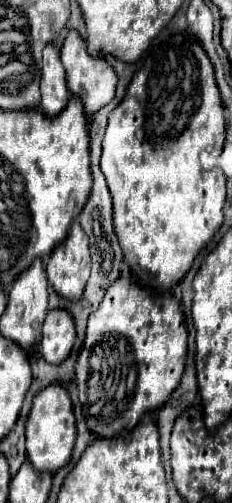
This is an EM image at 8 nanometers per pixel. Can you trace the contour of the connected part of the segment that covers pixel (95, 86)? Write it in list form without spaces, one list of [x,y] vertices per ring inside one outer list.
[[[69,30],[63,48],[61,48],[61,62],[67,72],[67,86],[69,90],[83,100],[85,112],[91,116],[105,104],[109,104],[115,98],[115,86],[117,86],[117,76],[111,64],[107,62],[105,56],[91,56],[87,52],[87,42],[81,38],[77,30]]]

